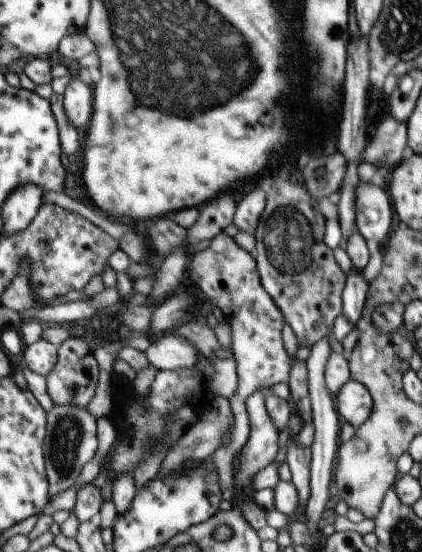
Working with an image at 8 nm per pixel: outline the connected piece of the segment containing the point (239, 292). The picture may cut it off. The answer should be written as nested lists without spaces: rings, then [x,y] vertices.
[[[220,232],[211,237],[208,247],[189,256],[188,269],[194,287],[204,293],[204,297],[214,307],[220,309],[224,321],[230,326],[230,349],[236,374],[236,391],[228,398],[233,424],[227,435],[228,440],[210,455],[219,475],[219,488],[230,489],[233,487],[232,458],[237,455],[249,436],[249,421],[244,401],[253,391],[268,391],[270,386],[287,383],[289,379],[290,359],[281,340],[284,321],[281,311],[261,286],[255,259],[240,248],[232,236]]]

